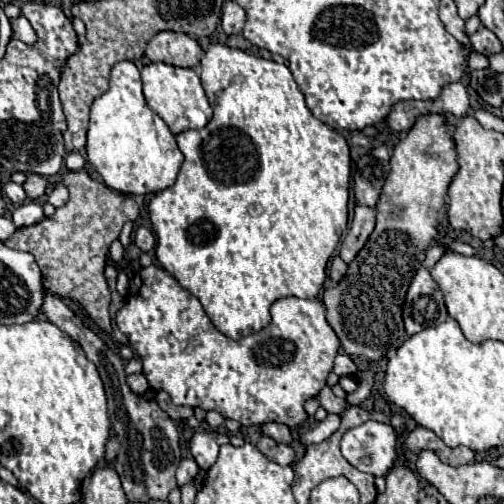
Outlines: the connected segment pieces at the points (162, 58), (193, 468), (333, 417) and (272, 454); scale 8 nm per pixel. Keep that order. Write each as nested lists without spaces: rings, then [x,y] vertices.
[[[159,32],[149,44],[145,54],[153,62],[165,62],[171,66],[195,68],[203,56],[201,46],[187,34],[181,32]]]
[[[185,458],[185,460],[181,460],[181,464],[179,464],[179,472],[177,472],[179,486],[181,486],[181,484],[187,484],[187,482],[191,482],[191,480],[195,480],[197,470],[199,470],[199,466],[195,464],[193,458]]]
[[[327,414],[327,418],[323,422],[319,422],[313,430],[299,436],[299,442],[303,442],[303,444],[323,442],[325,438],[329,438],[339,428],[339,424],[341,424],[341,414]]]
[[[263,434],[263,436],[259,438],[257,448],[259,448],[269,460],[273,460],[273,462],[277,462],[277,464],[281,464],[281,466],[293,464],[293,460],[295,460],[295,452],[293,452],[291,446],[279,444],[279,442],[271,440],[271,436],[267,436],[267,434]]]

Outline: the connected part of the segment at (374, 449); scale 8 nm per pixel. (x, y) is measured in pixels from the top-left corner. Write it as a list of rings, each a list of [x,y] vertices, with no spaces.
[[[369,420],[345,432],[341,452],[357,470],[385,476],[397,458],[397,434],[391,424]]]

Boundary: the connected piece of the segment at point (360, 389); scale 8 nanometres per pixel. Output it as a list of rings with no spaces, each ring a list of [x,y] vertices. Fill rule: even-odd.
[[[359,372],[357,374],[357,390],[353,394],[349,394],[345,400],[347,408],[359,406],[371,394],[371,388],[373,388],[373,374],[371,372]]]

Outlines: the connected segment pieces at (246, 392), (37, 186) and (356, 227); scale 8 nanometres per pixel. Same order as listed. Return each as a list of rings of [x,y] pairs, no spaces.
[[[151,264],[129,278],[127,302],[117,312],[115,322],[119,330],[127,334],[131,348],[139,354],[149,388],[153,392],[167,392],[173,404],[191,408],[199,406],[205,412],[215,410],[223,418],[237,420],[245,426],[281,422],[289,428],[297,428],[309,418],[303,404],[309,398],[315,398],[325,386],[341,344],[325,320],[325,306],[321,300],[301,300],[295,296],[279,298],[271,306],[271,316],[273,320],[267,328],[239,340],[231,340],[211,324],[201,302],[191,296],[175,276],[171,276],[163,266]]]
[[[27,174],[27,180],[25,180],[23,188],[25,188],[25,192],[27,192],[27,196],[29,196],[29,198],[39,200],[39,198],[43,198],[43,196],[45,196],[47,180],[45,180],[43,176],[39,176],[39,174]]]
[[[355,206],[355,216],[347,238],[341,244],[341,260],[345,264],[351,264],[351,260],[357,256],[357,252],[365,246],[369,234],[375,228],[375,208],[367,208],[367,206]]]

